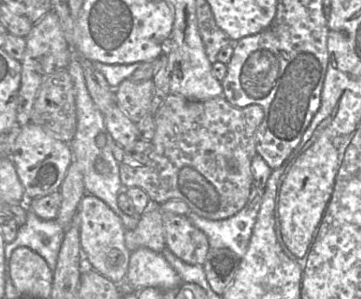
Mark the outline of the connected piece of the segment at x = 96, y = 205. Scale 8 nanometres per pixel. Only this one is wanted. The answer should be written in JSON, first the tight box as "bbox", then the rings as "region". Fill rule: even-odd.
{"bbox":[77,194,131,283],"region":[[[86,194],[77,211],[80,247],[86,267],[91,267],[113,283],[120,283],[126,276],[131,252],[125,244],[126,228],[121,218],[101,199]]]}

